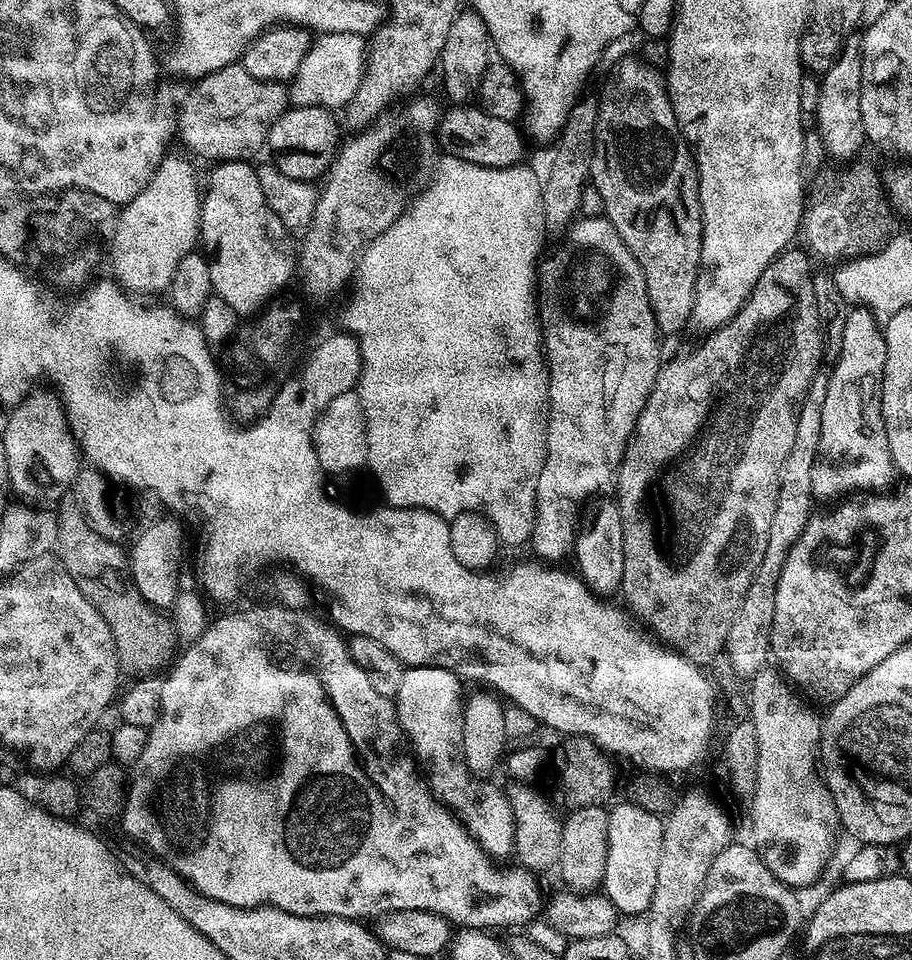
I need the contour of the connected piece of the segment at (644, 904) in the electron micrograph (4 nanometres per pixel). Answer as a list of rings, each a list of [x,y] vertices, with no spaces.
[[[621,802],[609,811],[608,849],[606,850],[606,874],[602,885],[603,895],[616,907],[617,913],[636,916],[647,913],[654,898],[654,886],[658,882],[658,864],[662,859],[662,834],[664,820],[641,806]]]

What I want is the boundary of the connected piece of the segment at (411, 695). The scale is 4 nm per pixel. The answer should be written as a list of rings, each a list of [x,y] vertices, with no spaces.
[[[405,667],[402,686],[394,698],[396,716],[415,759],[427,773],[426,779],[436,793],[436,799],[447,804],[456,813],[468,835],[473,836],[489,856],[511,857],[516,847],[516,818],[511,799],[507,795],[496,796],[493,800],[483,800],[480,796],[464,796],[466,765],[461,747],[460,687],[460,677],[450,670]]]

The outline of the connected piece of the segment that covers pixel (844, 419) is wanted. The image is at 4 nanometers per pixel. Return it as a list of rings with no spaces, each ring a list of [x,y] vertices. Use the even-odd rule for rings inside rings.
[[[849,307],[846,330],[842,330],[842,350],[830,368],[826,403],[822,405],[822,438],[818,442],[818,454],[811,474],[813,497],[856,494],[861,490],[884,490],[893,483],[894,465],[886,438],[886,426],[882,418],[882,382],[886,366],[886,338],[881,321],[869,308]]]

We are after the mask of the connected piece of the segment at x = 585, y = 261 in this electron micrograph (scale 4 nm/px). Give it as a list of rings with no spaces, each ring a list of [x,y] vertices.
[[[603,215],[577,219],[567,229],[568,241],[549,258],[545,259],[538,268],[538,315],[540,317],[540,339],[544,341],[544,361],[548,363],[548,449],[542,474],[538,480],[536,491],[536,522],[532,531],[530,548],[535,555],[546,562],[560,562],[564,555],[571,553],[576,547],[576,530],[582,505],[593,494],[600,494],[604,488],[613,483],[620,470],[620,463],[628,445],[628,439],[636,428],[638,418],[654,390],[654,382],[662,367],[660,360],[661,333],[656,330],[656,319],[650,306],[650,298],[646,294],[646,278],[640,263],[630,254],[630,250],[622,242],[618,230]]]

